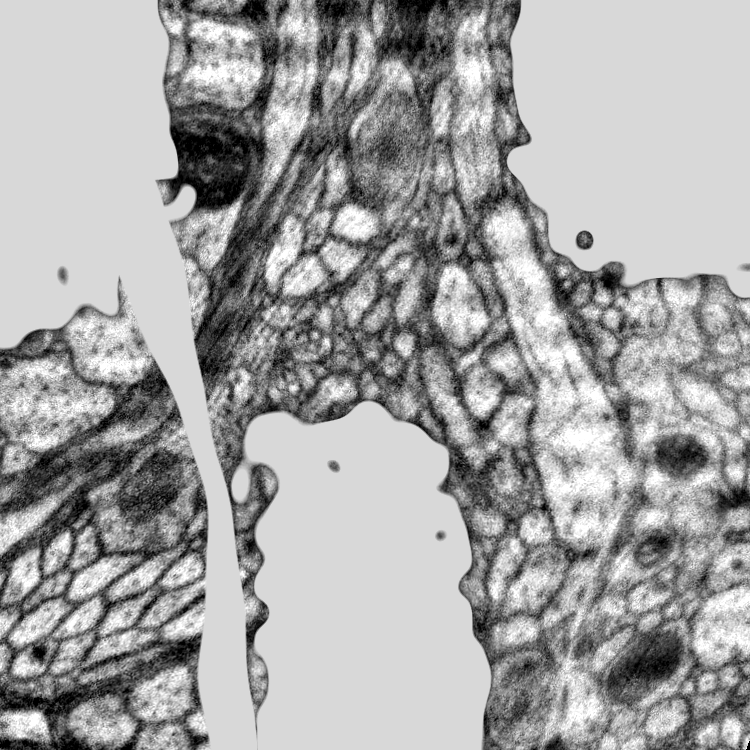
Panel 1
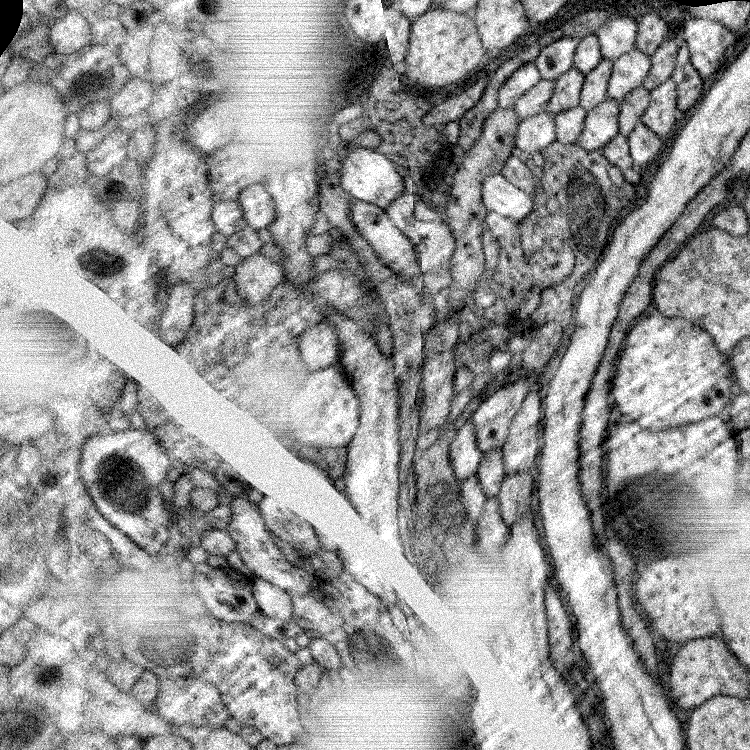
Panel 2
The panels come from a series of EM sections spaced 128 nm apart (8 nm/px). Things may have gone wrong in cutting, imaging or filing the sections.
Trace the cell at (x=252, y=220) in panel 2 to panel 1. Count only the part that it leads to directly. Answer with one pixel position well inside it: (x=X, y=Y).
(x=510, y=552)

